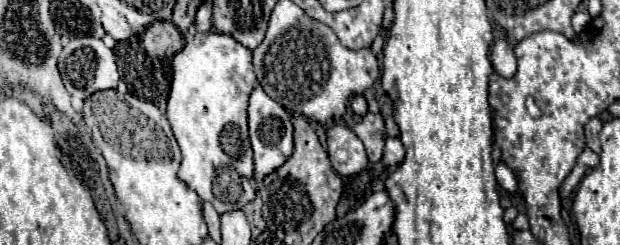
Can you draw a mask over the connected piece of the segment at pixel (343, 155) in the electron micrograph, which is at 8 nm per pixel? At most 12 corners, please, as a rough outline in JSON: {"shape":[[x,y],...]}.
{"shape":[[344,123],[326,129],[332,167],[342,177],[368,165],[362,141]]}

